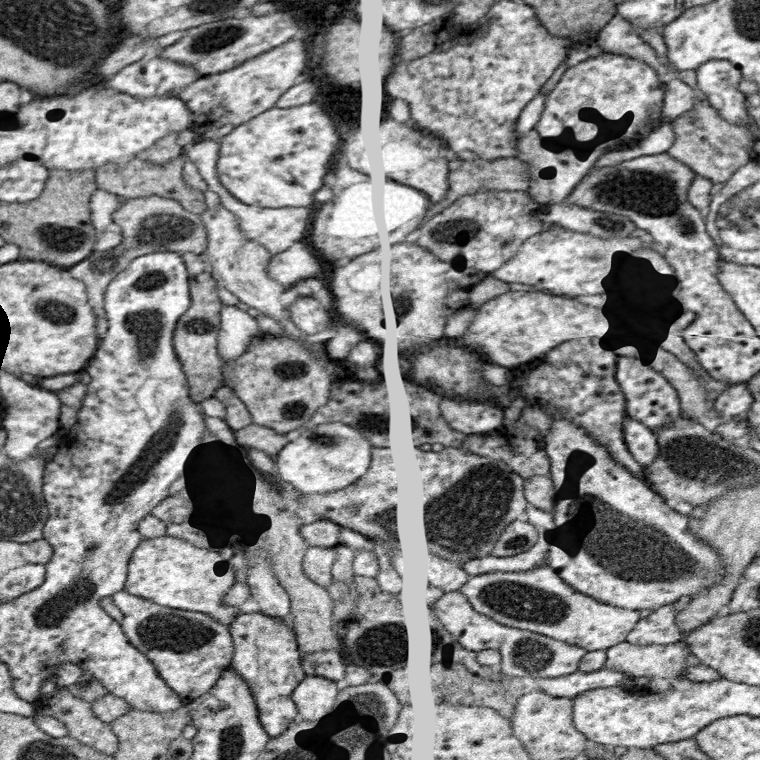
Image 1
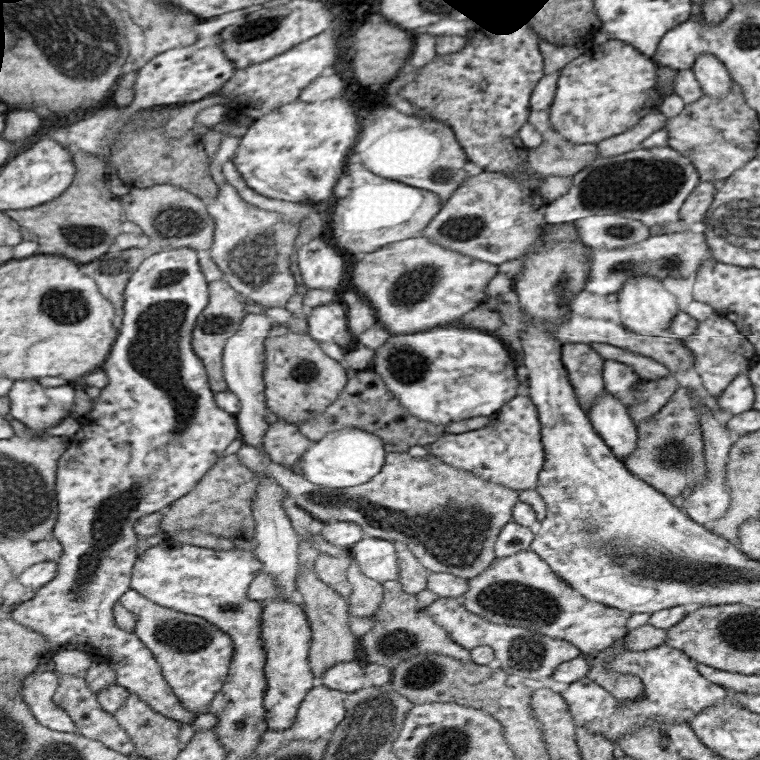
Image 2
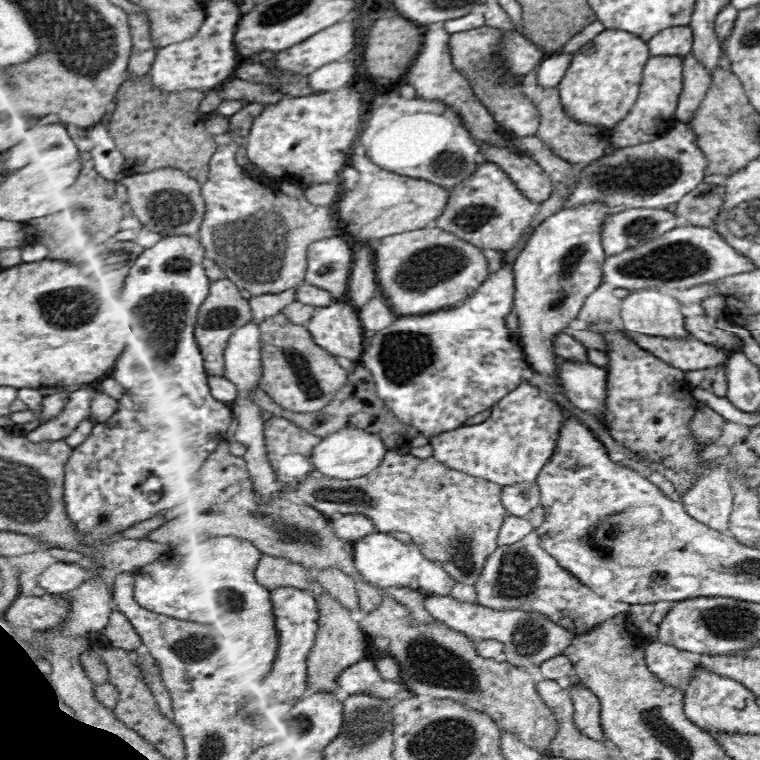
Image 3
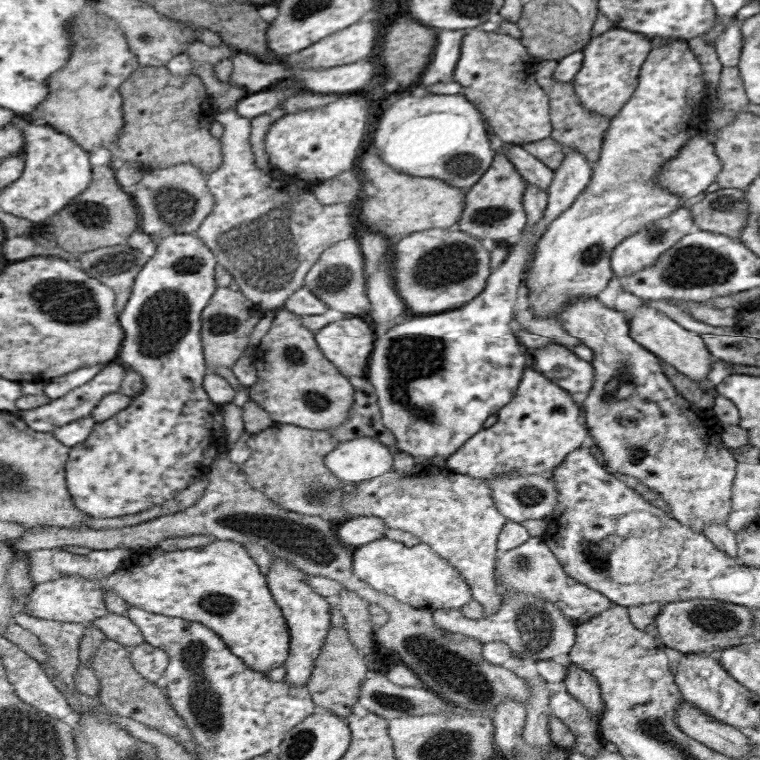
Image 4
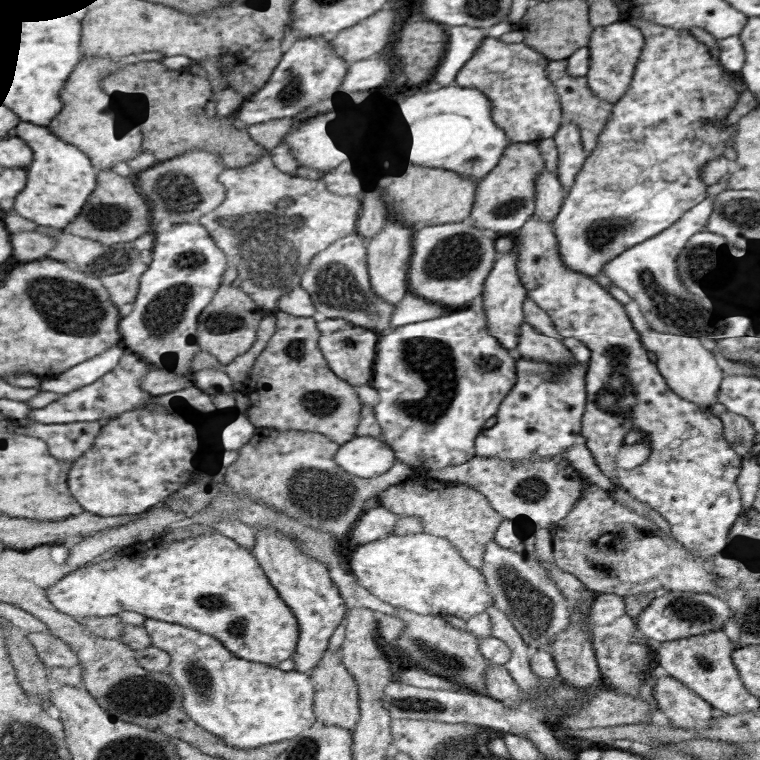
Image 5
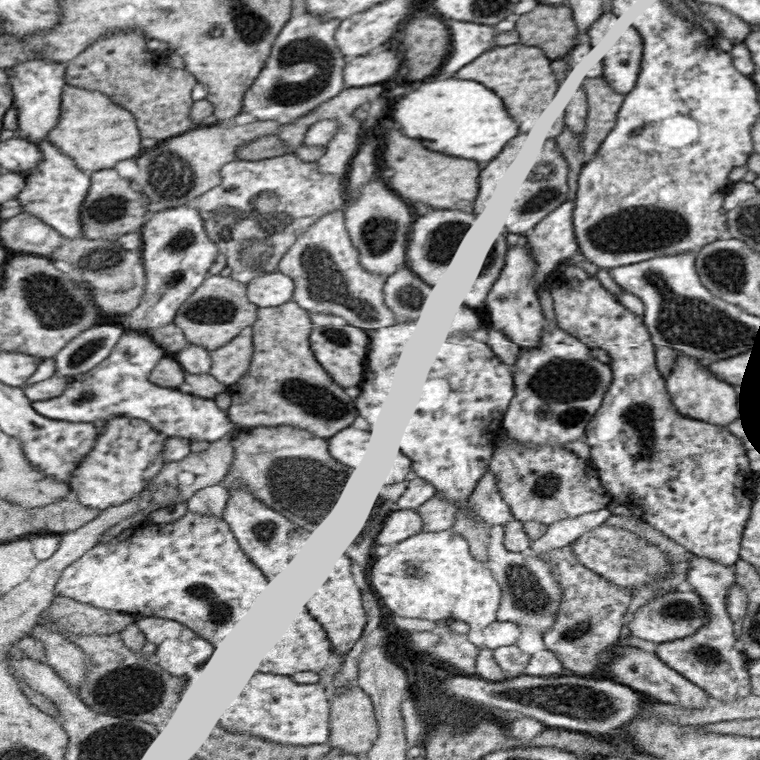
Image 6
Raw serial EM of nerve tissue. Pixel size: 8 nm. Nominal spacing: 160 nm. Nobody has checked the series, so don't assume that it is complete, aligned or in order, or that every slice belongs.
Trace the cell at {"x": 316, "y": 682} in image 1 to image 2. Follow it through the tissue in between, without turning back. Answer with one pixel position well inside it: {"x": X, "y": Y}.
{"x": 323, "y": 711}

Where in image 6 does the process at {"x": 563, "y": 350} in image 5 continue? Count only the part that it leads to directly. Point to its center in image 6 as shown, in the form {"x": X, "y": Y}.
{"x": 513, "y": 304}

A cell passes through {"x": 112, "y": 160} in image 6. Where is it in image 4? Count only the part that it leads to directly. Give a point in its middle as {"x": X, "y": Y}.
{"x": 86, "y": 101}

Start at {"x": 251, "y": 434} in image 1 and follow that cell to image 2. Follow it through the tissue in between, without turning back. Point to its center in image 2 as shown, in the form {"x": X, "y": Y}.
{"x": 285, "y": 445}

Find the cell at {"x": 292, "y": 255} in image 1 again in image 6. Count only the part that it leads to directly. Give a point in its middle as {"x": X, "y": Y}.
{"x": 330, "y": 281}

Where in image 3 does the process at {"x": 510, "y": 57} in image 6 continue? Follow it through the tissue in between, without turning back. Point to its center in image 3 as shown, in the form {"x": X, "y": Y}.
{"x": 471, "y": 52}

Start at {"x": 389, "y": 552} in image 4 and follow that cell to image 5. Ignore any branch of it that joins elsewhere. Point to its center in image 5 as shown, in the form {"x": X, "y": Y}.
{"x": 424, "y": 573}

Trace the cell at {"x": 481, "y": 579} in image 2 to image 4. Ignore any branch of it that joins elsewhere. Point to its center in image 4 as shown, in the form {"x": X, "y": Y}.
{"x": 529, "y": 569}

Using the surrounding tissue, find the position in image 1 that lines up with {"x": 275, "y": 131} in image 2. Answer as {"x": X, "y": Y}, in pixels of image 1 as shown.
{"x": 263, "y": 131}

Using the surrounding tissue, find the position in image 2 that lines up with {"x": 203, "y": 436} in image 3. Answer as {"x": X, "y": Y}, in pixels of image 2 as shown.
{"x": 206, "y": 442}

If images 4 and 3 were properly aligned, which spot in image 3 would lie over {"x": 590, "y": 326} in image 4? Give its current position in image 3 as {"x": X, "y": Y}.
{"x": 587, "y": 320}

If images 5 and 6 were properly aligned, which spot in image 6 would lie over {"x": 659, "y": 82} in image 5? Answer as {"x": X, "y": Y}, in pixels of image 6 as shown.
{"x": 665, "y": 85}

